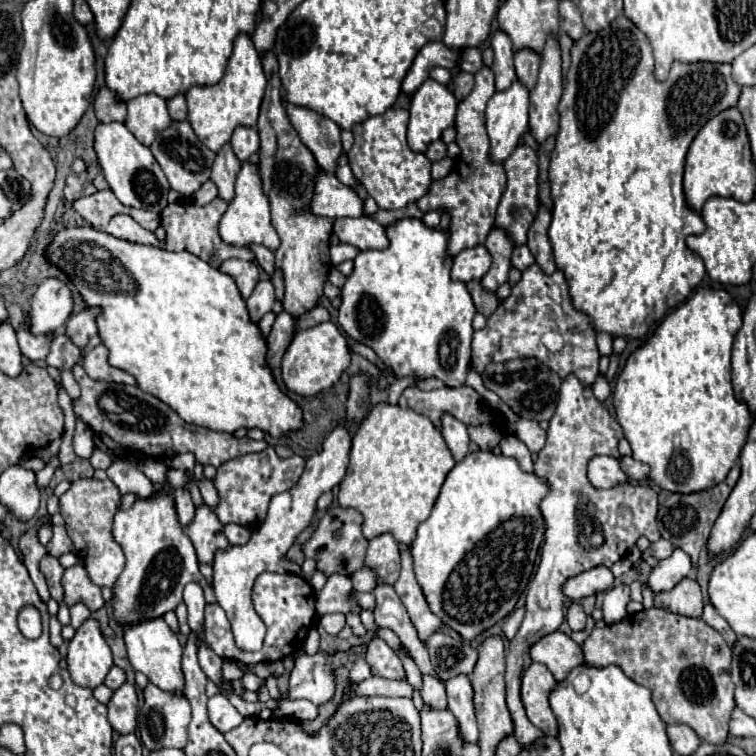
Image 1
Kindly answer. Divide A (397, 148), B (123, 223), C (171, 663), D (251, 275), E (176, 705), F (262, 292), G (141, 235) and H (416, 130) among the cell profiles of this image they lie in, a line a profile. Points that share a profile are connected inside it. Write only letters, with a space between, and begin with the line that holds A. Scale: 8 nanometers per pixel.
A
B G
C
D
E
F
H

